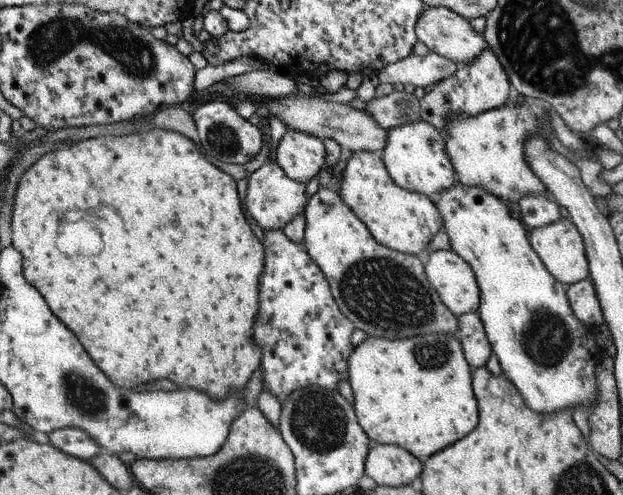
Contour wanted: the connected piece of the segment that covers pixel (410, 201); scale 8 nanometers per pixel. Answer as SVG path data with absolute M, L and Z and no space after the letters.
M358 151L347 154L347 157L337 186L340 200L364 224L378 244L404 255L419 254L432 236L442 230L433 199L396 186L388 176L379 153Z

